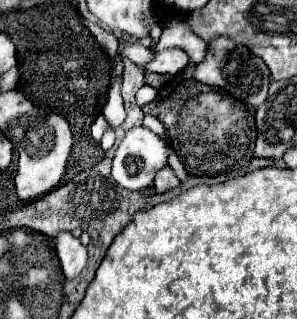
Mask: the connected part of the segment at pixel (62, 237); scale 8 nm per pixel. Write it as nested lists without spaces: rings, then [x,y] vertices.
[[[61,232],[57,236],[57,256],[67,280],[77,278],[87,264],[87,248],[81,246],[79,238],[75,238],[71,232]]]

